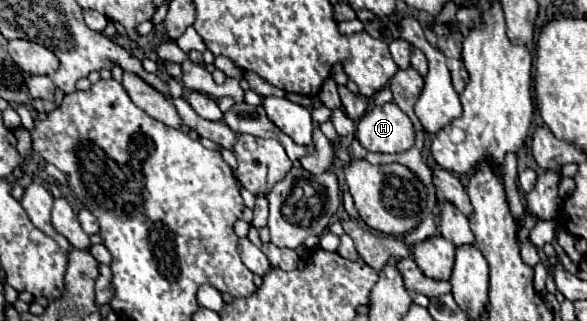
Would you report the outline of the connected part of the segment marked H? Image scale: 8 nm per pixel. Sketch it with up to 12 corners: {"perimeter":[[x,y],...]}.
{"perimeter":[[394,103],[372,107],[356,125],[372,153],[414,147],[412,121]]}

